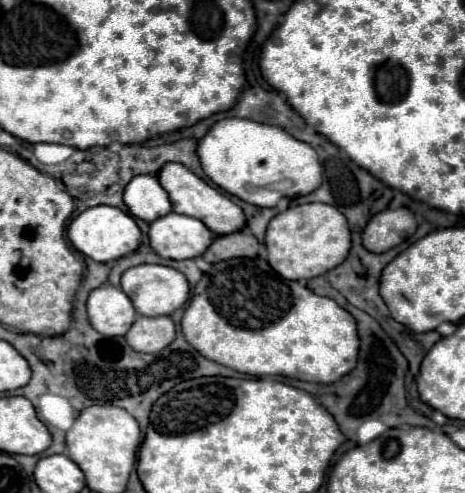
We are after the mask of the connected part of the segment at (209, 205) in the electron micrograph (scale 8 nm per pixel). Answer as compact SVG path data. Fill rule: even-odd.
M170 163L164 165L158 173L158 181L160 185L168 191L170 201L172 201L172 211L200 219L210 231L214 231L216 235L226 235L226 233L236 233L238 229L242 229L246 225L246 217L244 211L232 203L226 195L222 195L218 189L210 187L204 179L200 179L198 175L194 175L190 169L186 169L182 163Z

